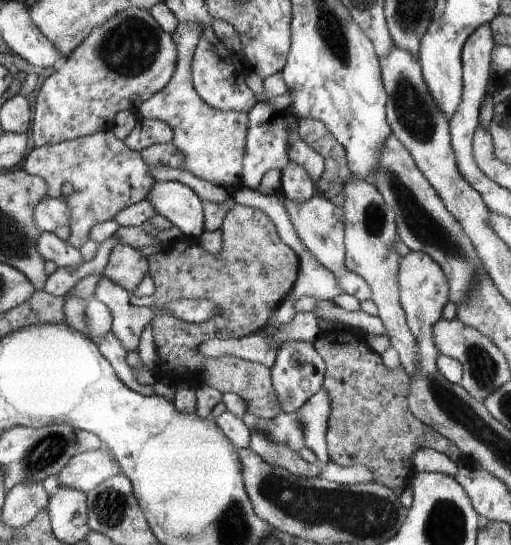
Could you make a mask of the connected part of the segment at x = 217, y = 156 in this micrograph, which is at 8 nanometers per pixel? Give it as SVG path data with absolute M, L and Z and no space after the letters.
M185 23L172 34L177 45L177 62L170 81L150 99L139 106L142 117L164 122L173 133L170 142L183 155L182 169L195 178L216 187L243 187L242 164L246 155L246 136L249 124L248 113L236 110L220 111L204 103L193 88L191 79L191 57L187 57L187 31L191 23Z

